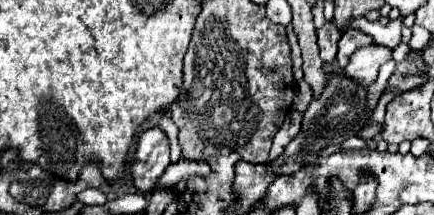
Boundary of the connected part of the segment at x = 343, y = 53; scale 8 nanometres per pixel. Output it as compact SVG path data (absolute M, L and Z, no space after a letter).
M348 29L346 33L342 33L342 37L338 41L338 55L336 55L338 65L346 67L348 61L350 61L350 55L356 49L360 49L364 45L370 45L370 43L372 43L372 37L362 33L362 31L358 31L358 29Z

